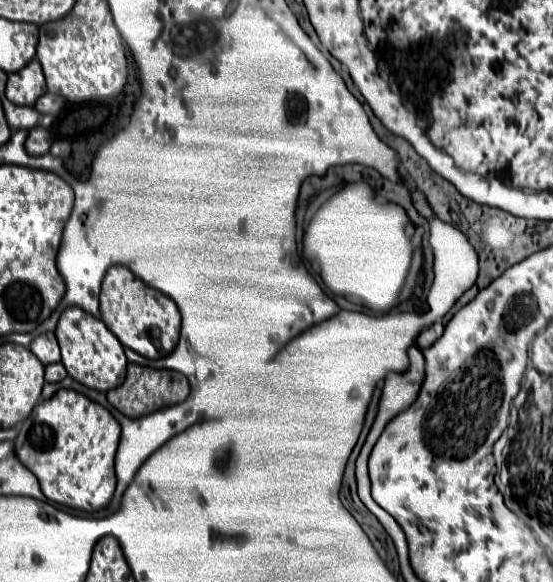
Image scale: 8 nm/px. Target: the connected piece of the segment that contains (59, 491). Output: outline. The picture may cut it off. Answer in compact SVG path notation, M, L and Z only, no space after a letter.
M58 390L50 400L40 402L32 414L20 424L18 438L16 438L16 454L18 460L32 470L38 478L42 494L62 506L74 510L94 512L104 508L114 494L116 476L114 476L114 454L120 442L120 424L116 418L100 404L92 402L90 398L74 392L74 390Z

